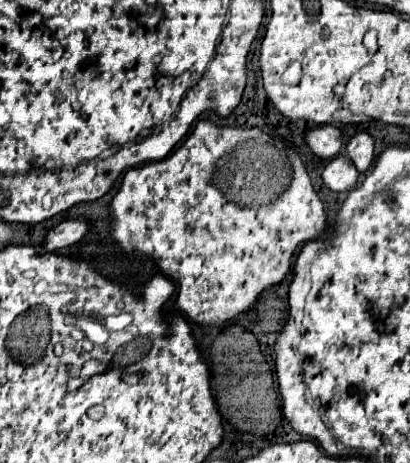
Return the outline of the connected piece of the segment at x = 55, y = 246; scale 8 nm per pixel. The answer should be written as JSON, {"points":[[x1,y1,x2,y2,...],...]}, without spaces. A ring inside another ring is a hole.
{"points":[[86,218,66,220,66,222,58,224,52,232,48,232,48,236,44,240,44,248,46,250,60,250,70,244,76,244,88,230,90,230,90,224]]}

